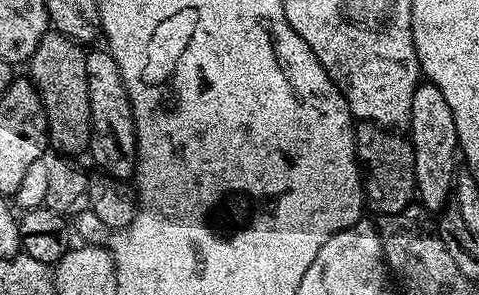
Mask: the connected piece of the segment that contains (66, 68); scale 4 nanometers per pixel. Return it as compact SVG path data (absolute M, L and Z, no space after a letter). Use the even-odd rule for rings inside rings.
M50 32L39 40L39 48L29 57L27 63L28 77L37 89L41 104L45 109L45 123L49 129L49 146L58 155L77 156L77 153L88 151L89 137L91 136L91 96L87 92L87 64L85 63L86 51L78 43L65 34Z

